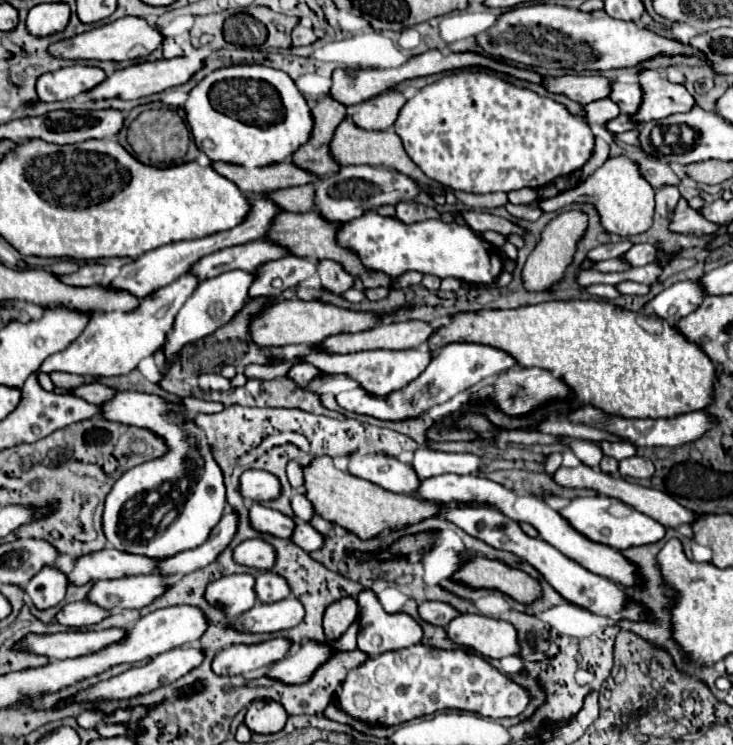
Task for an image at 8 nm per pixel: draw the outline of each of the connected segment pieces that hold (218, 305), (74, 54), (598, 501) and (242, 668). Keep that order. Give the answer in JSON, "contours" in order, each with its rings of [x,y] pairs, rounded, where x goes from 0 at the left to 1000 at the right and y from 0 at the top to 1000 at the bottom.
{"contours":[[[[321,361],[321,364],[310,364],[299,372],[277,377],[239,426],[236,442],[233,442],[233,447],[228,450],[228,458],[225,458],[228,482],[241,482],[241,474],[247,471],[247,466],[252,460],[269,458],[269,455],[291,447],[304,434],[310,434],[332,412],[332,407],[337,404],[337,388],[342,383],[342,372],[345,372],[342,366]]],[[[165,23],[160,28],[151,28],[146,34],[130,36],[124,42],[108,44],[97,52],[83,52],[67,60],[67,74],[78,77],[78,79],[91,79],[91,82],[102,82],[102,79],[132,79],[132,82],[171,82],[171,79],[187,79],[187,77],[201,77],[206,68],[220,63],[220,44],[214,36],[201,34],[201,28],[190,26],[190,23]]],[[[823,664],[787,667],[765,686],[765,691],[801,723],[831,732],[836,737],[858,737],[858,734],[869,734],[869,732],[896,729],[907,721],[907,707],[902,702],[872,689],[869,683],[861,683],[850,672],[839,672],[839,670],[823,667]]],[[[370,858],[353,866],[315,866],[291,882],[288,898],[296,906],[332,906],[386,885],[394,871],[397,863],[392,858]]]]}

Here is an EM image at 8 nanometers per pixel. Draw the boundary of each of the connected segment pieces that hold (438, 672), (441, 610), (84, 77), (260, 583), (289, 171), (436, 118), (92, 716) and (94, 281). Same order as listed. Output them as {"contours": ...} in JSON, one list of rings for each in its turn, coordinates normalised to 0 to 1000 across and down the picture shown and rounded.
{"contours":[[[[572,863],[503,882],[473,906],[460,930],[460,944],[484,965],[506,973],[544,973],[599,952],[645,954],[662,962],[705,962],[719,949],[722,930],[643,874],[604,874]]],[[[577,807],[569,815],[569,823],[577,834],[588,836],[588,839],[599,839],[599,842],[610,842],[610,834],[615,834],[618,828],[623,828],[626,823],[610,812],[610,809],[599,809],[599,807]]],[[[97,87],[50,106],[50,128],[56,136],[86,136],[116,125],[143,106],[141,93],[119,87]]],[[[370,766],[353,769],[345,791],[348,791],[351,807],[356,807],[356,809],[375,809],[375,807],[389,804],[397,796],[397,791],[392,791],[392,780],[386,780],[386,774],[381,774]]],[[[293,216],[288,219],[288,224],[307,240],[318,243],[332,259],[348,259],[348,262],[367,259],[370,254],[389,254],[430,243],[424,232],[413,232],[413,227],[397,221],[397,216],[383,216],[375,221],[362,221],[348,227]]],[[[664,95],[615,98],[572,119],[544,149],[536,173],[547,184],[561,216],[583,238],[637,259],[694,259],[711,251],[735,254],[768,232],[793,227],[809,205],[809,179],[795,160],[779,154],[765,138],[722,119],[705,119]]],[[[113,954],[108,962],[105,962],[105,973],[113,976],[113,979],[124,979],[130,976],[130,970],[135,968],[135,954]]],[[[119,353],[119,356],[111,356],[108,364],[102,364],[97,369],[78,369],[78,374],[89,383],[97,383],[97,385],[138,383],[141,380],[141,356]]]]}

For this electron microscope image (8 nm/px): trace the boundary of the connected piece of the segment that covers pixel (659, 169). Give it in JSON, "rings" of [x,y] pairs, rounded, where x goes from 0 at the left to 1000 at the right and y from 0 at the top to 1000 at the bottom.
{"rings":[[[872,211],[866,213],[874,238],[880,238],[894,254],[905,251],[905,248],[924,248],[926,238],[913,227],[910,219],[905,216],[891,216],[885,211]]]}

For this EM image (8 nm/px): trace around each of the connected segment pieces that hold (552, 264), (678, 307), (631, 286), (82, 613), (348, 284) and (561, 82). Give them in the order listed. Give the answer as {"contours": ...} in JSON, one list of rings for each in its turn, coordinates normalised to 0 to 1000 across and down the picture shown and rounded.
{"contours":[[[[768,283],[763,286],[749,302],[741,307],[730,334],[724,337],[716,361],[714,361],[714,380],[719,391],[746,391],[757,377],[768,372],[771,358],[779,353],[784,340],[784,326],[795,318],[801,305],[801,289],[793,283]]],[[[929,377],[894,396],[880,409],[880,417],[915,434],[926,426],[937,426],[940,420],[945,420],[956,409],[959,399],[962,393],[959,388],[954,388],[951,377]]],[[[847,377],[847,380],[842,380],[839,383],[839,388],[844,391],[844,393],[858,393],[858,396],[880,396],[883,393],[883,383],[877,383],[877,380],[866,380],[866,377]]],[[[105,807],[105,809],[89,812],[75,826],[75,834],[89,842],[121,842],[141,834],[141,828],[146,826],[149,823],[143,817],[135,817],[135,812],[124,812],[121,807]]],[[[435,350],[435,358],[432,358],[432,366],[435,366],[435,377],[438,377],[438,388],[443,391],[452,391],[452,393],[471,393],[473,388],[482,385],[484,374],[482,369],[476,369],[462,353],[457,350]]],[[[765,101],[765,103],[741,103],[738,114],[749,122],[749,125],[765,125],[787,138],[806,138],[814,133],[825,133],[828,130],[828,119],[834,119],[831,106],[825,103],[798,103],[798,101]]]]}

